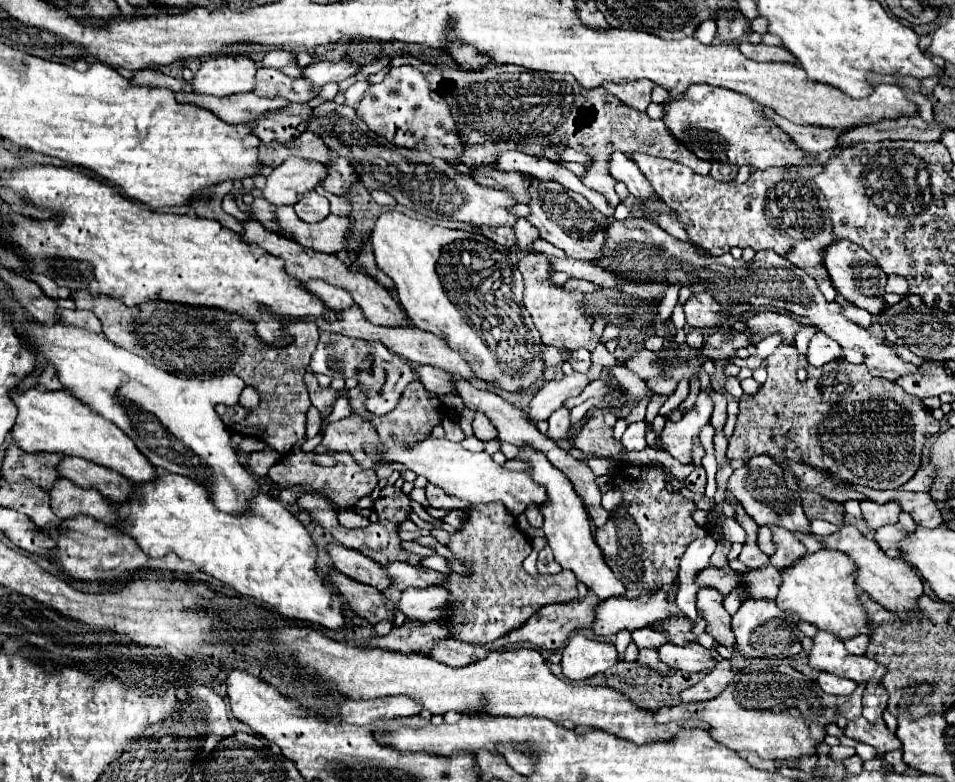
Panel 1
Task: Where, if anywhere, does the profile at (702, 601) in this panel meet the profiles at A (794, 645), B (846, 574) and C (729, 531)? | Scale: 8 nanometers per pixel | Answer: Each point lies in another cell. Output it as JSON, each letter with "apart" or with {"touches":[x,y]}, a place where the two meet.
{"A":{"touches":[732,632]},"B":"apart","C":"apart"}

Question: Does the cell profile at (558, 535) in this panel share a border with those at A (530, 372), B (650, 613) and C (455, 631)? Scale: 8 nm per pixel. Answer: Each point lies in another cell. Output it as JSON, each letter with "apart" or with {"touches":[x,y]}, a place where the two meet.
{"A":"apart","B":{"touches":[611,597]},"C":{"touches":[572,573]}}

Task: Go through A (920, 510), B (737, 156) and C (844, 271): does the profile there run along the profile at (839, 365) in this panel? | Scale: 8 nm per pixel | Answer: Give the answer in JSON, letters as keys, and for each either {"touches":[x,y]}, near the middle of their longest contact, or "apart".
{"A":{"touches":[876,488]},"B":"apart","C":"apart"}

